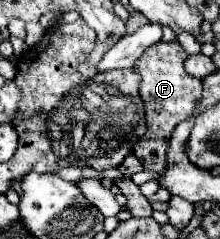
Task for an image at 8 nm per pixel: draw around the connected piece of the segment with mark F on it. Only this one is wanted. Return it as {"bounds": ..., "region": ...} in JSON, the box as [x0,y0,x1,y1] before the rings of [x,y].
{"bounds":[134,41,202,173],"region":[[[158,41],[156,45],[150,45],[136,61],[134,69],[140,73],[140,97],[144,101],[146,111],[146,133],[140,137],[140,141],[134,145],[134,155],[140,159],[146,171],[160,173],[166,169],[166,151],[168,151],[168,139],[174,131],[174,127],[180,121],[186,121],[196,105],[196,99],[202,95],[202,81],[196,77],[190,77],[184,71],[186,51],[178,41]]]}

